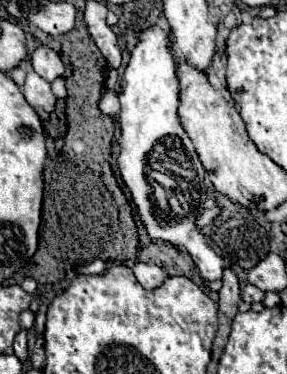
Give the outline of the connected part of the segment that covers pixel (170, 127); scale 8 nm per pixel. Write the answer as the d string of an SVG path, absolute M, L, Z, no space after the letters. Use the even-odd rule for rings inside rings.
M151 25L145 31L139 33L139 41L131 51L129 65L123 73L121 81L121 91L119 91L119 101L121 101L121 115L119 115L119 169L125 185L131 191L131 197L137 205L137 211L149 231L151 237L159 237L171 245L177 245L179 249L191 253L195 265L199 267L199 275L203 281L217 281L223 279L223 259L205 243L205 237L199 233L195 219L205 211L205 169L197 157L197 151L181 127L177 107L179 107L179 81L177 81L177 63L173 55L173 39L169 29L161 29L159 25ZM153 163L161 165L161 173L171 175L167 185L159 185L159 179L153 177L151 169ZM175 181L185 181L185 191L179 191L179 185Z

